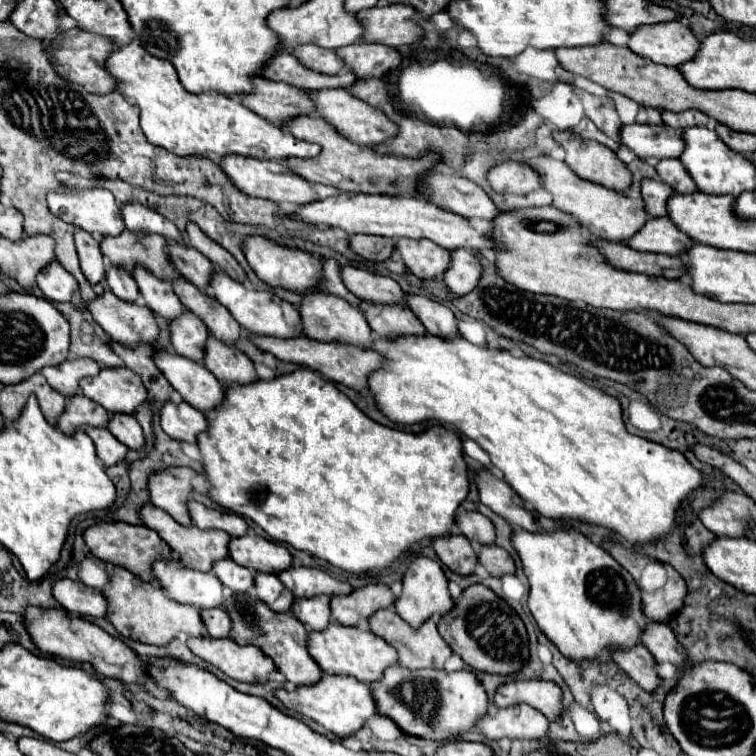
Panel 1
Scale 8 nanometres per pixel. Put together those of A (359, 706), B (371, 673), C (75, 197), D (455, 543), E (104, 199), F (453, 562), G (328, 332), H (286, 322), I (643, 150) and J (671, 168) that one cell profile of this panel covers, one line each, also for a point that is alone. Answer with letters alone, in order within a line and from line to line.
A
B
C E
D F
G
H
I
J

